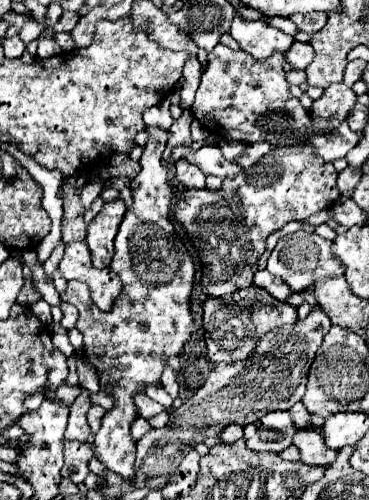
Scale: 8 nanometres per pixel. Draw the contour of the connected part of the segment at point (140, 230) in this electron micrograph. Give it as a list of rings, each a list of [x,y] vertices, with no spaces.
[[[146,127],[146,133],[148,139],[140,159],[142,171],[130,183],[134,203],[120,223],[120,231],[114,241],[114,259],[110,265],[122,279],[122,293],[114,301],[110,313],[104,313],[94,305],[88,285],[83,282],[69,281],[66,291],[60,295],[62,301],[72,303],[78,309],[76,329],[84,335],[86,361],[100,375],[100,385],[110,385],[104,391],[116,397],[116,407],[104,415],[102,427],[94,437],[94,445],[96,459],[108,469],[108,473],[116,473],[124,481],[132,481],[132,477],[136,477],[136,443],[130,435],[130,425],[138,417],[138,411],[132,395],[136,391],[144,391],[146,385],[160,383],[164,359],[178,355],[194,329],[190,293],[196,269],[190,253],[174,233],[174,225],[168,219],[174,191],[168,185],[162,151],[166,149],[170,133],[160,127]]]

